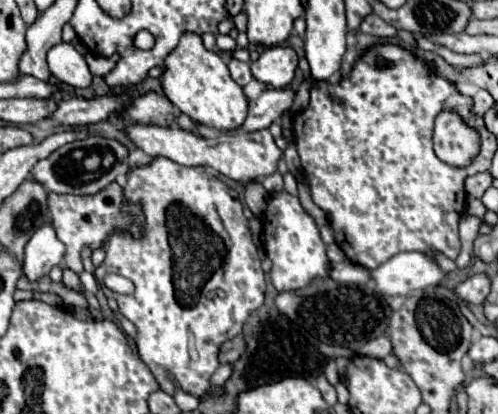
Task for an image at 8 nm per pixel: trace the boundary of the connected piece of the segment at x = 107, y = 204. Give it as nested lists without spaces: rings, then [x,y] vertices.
[[[114,181],[106,189],[94,193],[94,195],[58,195],[50,193],[48,195],[48,207],[50,207],[50,225],[56,231],[56,237],[66,245],[66,257],[64,263],[80,273],[82,263],[80,263],[80,251],[84,247],[94,249],[104,249],[110,235],[116,233],[128,233],[134,239],[144,239],[146,235],[146,225],[144,225],[144,213],[138,203],[130,203],[124,197],[124,189]]]

